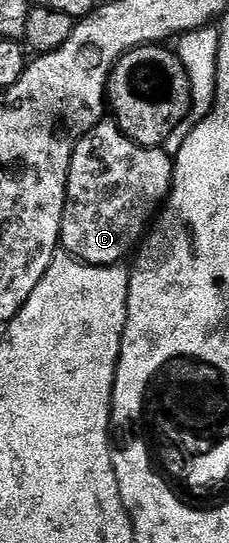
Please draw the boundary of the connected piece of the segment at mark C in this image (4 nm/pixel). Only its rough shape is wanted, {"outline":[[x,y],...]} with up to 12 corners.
{"outline":[[112,120],[79,139],[60,248],[122,264],[168,198],[173,157]]}

